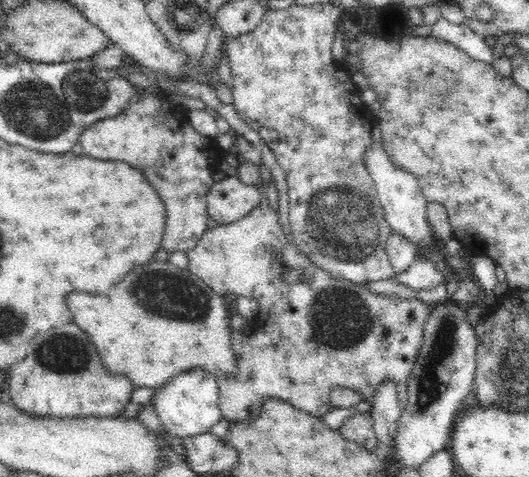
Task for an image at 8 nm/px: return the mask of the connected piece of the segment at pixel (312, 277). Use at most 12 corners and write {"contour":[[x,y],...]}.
{"contour":[[267,198],[186,268],[256,298],[229,422],[266,398],[320,418],[334,387],[406,382],[432,305],[332,277]]}

